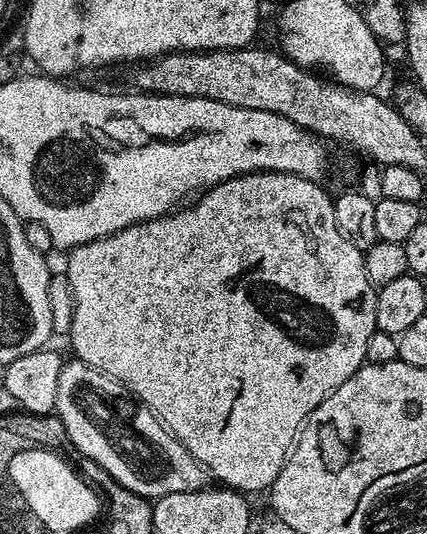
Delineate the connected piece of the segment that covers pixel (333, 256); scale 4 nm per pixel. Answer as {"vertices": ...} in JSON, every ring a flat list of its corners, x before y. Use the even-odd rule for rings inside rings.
{"vertices":[[266,171,243,173,239,177,230,177,228,181,222,181,220,185,211,186,210,189,206,190,198,198,200,201,196,205,188,204,186,207,176,208,174,211,166,213,163,217,153,218,152,221,138,221,137,224,125,227,113,235,98,237,95,241,79,245,66,254,67,266,65,266,65,272,74,299,72,325,69,334,71,349,75,352,72,354,78,360,84,361,89,367,101,371,106,377,120,381,135,398,142,402,142,404,147,405,159,416,160,421,163,422,163,426,200,461,204,469,207,470,208,474,214,480,215,477,219,480,216,482,220,486,236,490,244,495,259,493,262,489,263,492,270,490,272,483,274,483,281,471,281,467,287,461,287,454,291,452,295,444,295,438,299,436,299,430,303,428,304,421,307,420,307,417,329,394,337,391,337,387,341,387,341,383,348,381,367,361,366,348,369,347,370,337,376,331,375,294,377,289,376,286,369,283,369,275,365,275,365,263,363,262,364,250,353,247,353,243,349,243,349,239,345,239,345,235,341,235,341,231,337,227,337,219,333,219,333,207,335,203,332,194,327,194,321,186,322,184,319,181,310,181,301,175,293,175,292,173,269,173]]}

